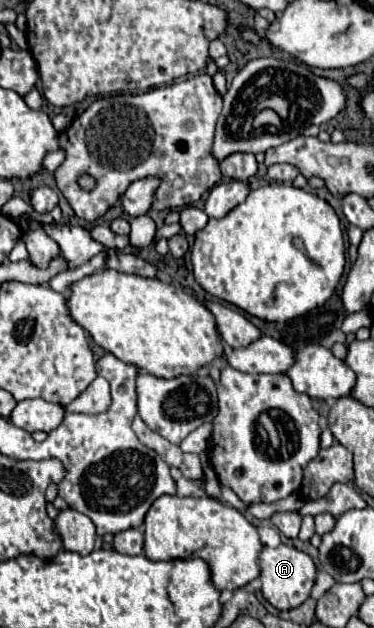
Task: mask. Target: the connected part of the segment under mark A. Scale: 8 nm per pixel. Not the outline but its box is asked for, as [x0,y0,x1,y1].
[258,545,316,611]

